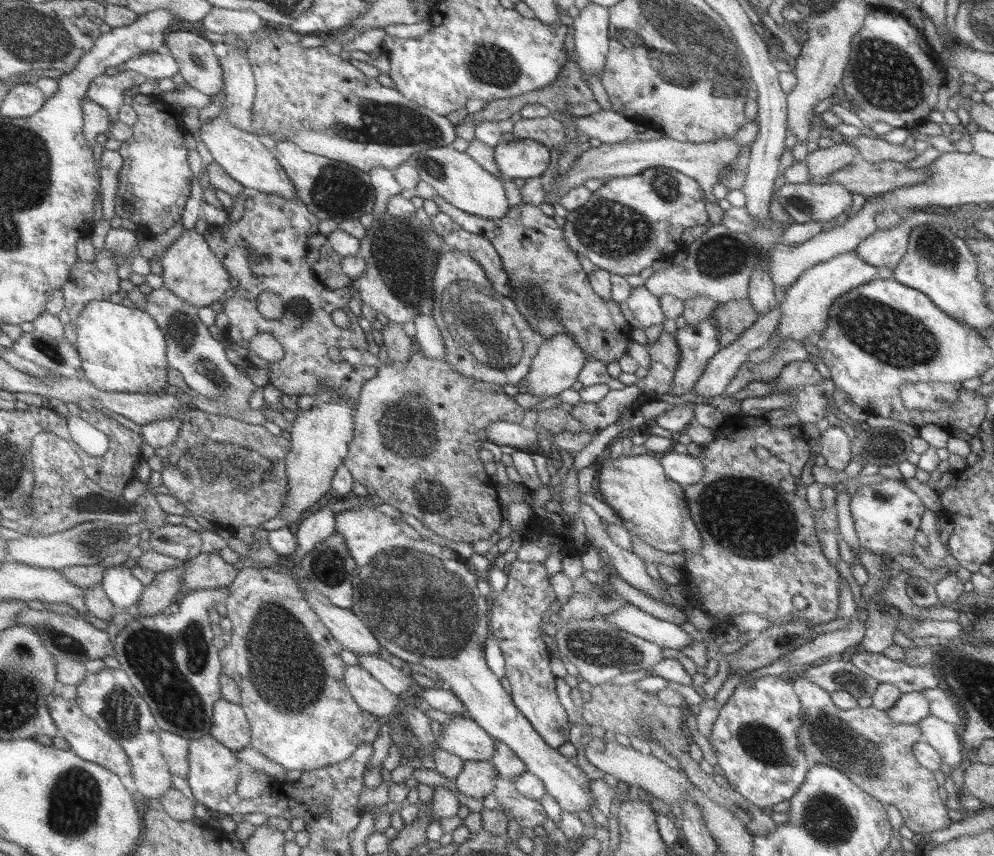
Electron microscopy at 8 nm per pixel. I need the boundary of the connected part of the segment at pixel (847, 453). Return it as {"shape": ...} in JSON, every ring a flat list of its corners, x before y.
{"shape":[[829,425,821,432,820,442,822,448,819,454,826,458,825,465,833,471,843,471,853,457,853,442,848,434,837,425]]}

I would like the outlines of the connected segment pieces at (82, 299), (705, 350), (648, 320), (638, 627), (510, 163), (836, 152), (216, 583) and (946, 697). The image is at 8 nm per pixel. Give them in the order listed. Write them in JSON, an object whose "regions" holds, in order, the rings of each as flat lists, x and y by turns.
{"regions":[[[106,246,96,252,94,261,76,263,71,280,64,286,67,309,75,328,86,306,97,300,112,300,122,290,118,266,117,254]],[[709,316,696,326,687,324,674,335,680,349,680,364,676,368,669,394,682,396,691,391,706,370,709,361,721,349,719,331]],[[644,285,631,287,630,296,625,298,625,302,643,330,648,326,664,322,665,316,661,309,659,296,650,292]],[[630,604,620,608,616,613,608,615,605,619,614,628,656,644,662,649,680,651,681,648,695,641,679,625,650,617,650,614,645,614]],[[531,139,500,142,494,150,494,159,505,178,540,177,551,163,550,149]],[[846,142,808,153,805,160,808,163,808,172,811,176,809,182,812,184,828,184,829,176,848,167,857,159,858,151,854,149,854,145]],[[202,554,187,563,184,588,189,592,230,587,241,572,220,554]],[[939,686,920,692,920,694,926,696,931,716,953,724,958,730,964,729,964,721,958,708,959,702,952,694]]]}

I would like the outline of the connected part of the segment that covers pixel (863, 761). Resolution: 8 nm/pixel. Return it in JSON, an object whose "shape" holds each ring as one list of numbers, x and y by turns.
{"shape":[[799,673,792,677,793,690,800,699,800,707,804,714,803,724,797,728,797,740,799,747,812,764,828,764,832,768,849,776,852,782,859,785,870,796,879,800,886,807,889,804,896,806,900,811,901,818,912,832,927,835,930,832,942,830,953,821,948,817,948,808,940,799,938,783,934,779,934,773,924,768,914,756,913,746,921,740,922,731,917,724,898,724,888,718,884,710,876,710,872,706,868,708,855,708,842,711,836,708,831,700,831,694,824,691,820,686,806,680]]}

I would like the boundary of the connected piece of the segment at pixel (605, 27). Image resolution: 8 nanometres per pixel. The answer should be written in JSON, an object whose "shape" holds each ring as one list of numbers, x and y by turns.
{"shape":[[589,3,573,20,574,59,590,84,593,76,602,72,609,49,609,8]]}

